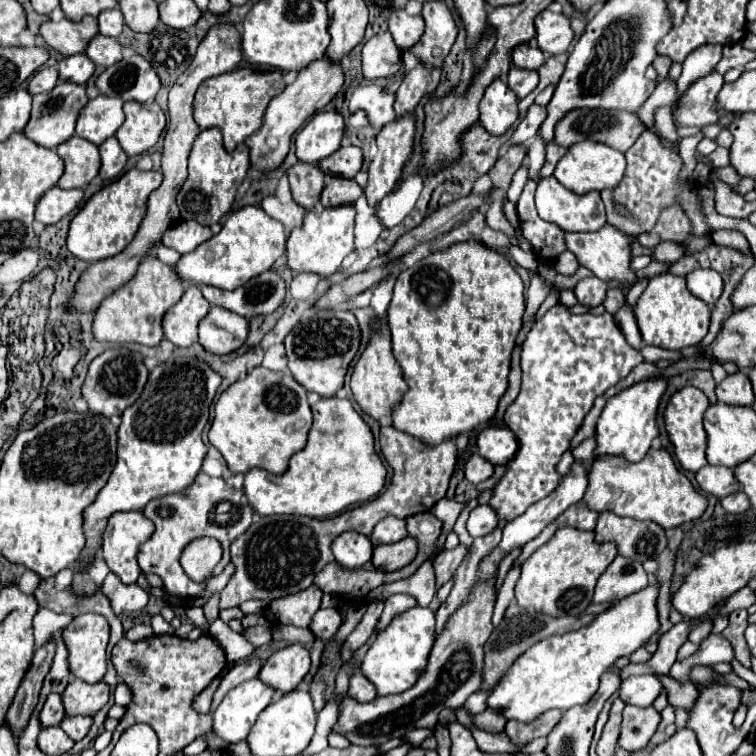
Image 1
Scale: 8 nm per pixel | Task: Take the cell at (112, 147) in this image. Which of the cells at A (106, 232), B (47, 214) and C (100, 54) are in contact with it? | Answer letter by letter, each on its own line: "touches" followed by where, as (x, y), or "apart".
A: touches (116, 177)
B: apart
C: apart

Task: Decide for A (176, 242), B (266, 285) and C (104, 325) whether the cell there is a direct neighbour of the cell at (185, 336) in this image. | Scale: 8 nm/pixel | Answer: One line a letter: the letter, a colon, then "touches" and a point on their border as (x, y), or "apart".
A: apart
B: touches (204, 296)
C: touches (169, 308)

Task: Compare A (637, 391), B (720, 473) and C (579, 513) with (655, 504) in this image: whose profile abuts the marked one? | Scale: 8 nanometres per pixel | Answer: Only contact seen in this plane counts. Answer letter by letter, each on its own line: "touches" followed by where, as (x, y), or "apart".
A: touches (624, 456)
B: touches (702, 492)
C: touches (588, 507)

